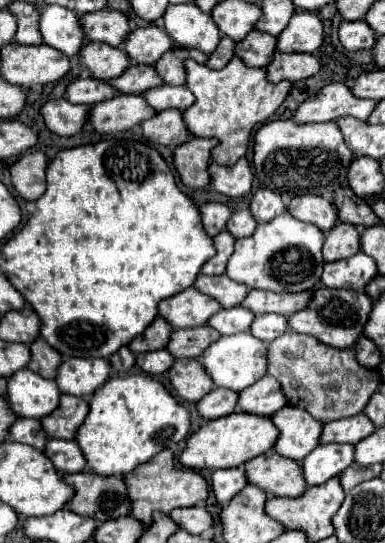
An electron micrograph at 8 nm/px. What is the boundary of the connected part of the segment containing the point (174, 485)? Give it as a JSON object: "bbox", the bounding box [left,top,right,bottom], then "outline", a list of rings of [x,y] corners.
{"bbox":[124,450,208,526],"outline":[[[162,450],[152,460],[138,464],[132,472],[124,474],[124,482],[126,482],[128,500],[132,504],[130,514],[132,514],[132,518],[140,520],[144,526],[148,526],[152,522],[152,512],[156,512],[156,510],[168,514],[174,508],[196,506],[200,502],[206,502],[206,498],[208,498],[206,480],[198,472],[192,472],[188,468],[178,466],[172,450]]]}

